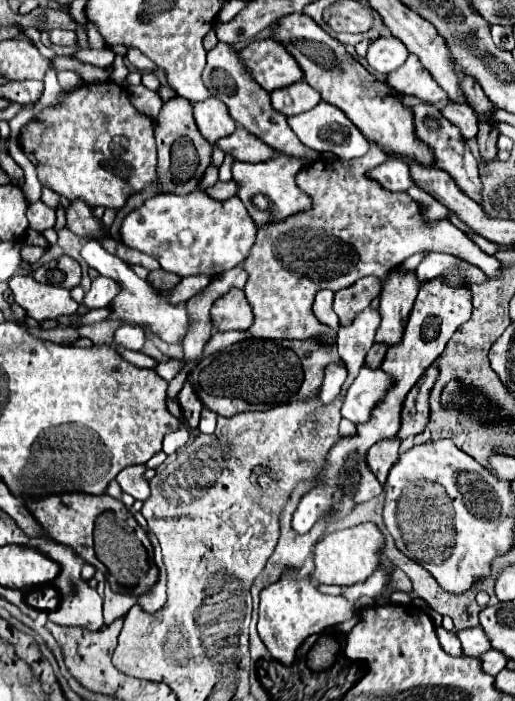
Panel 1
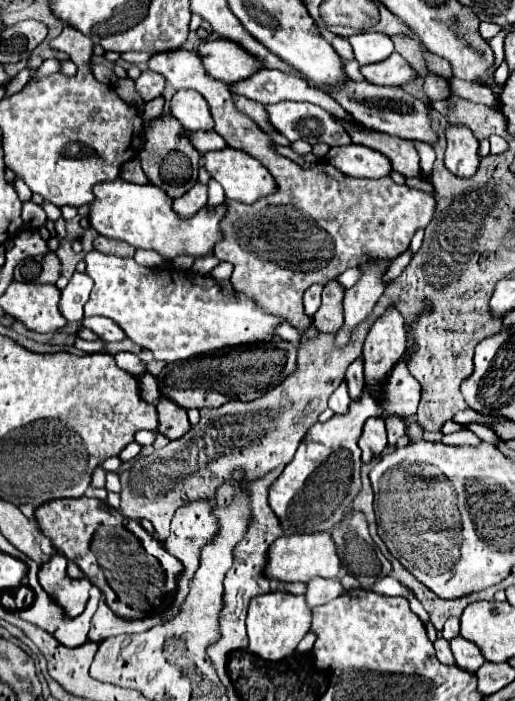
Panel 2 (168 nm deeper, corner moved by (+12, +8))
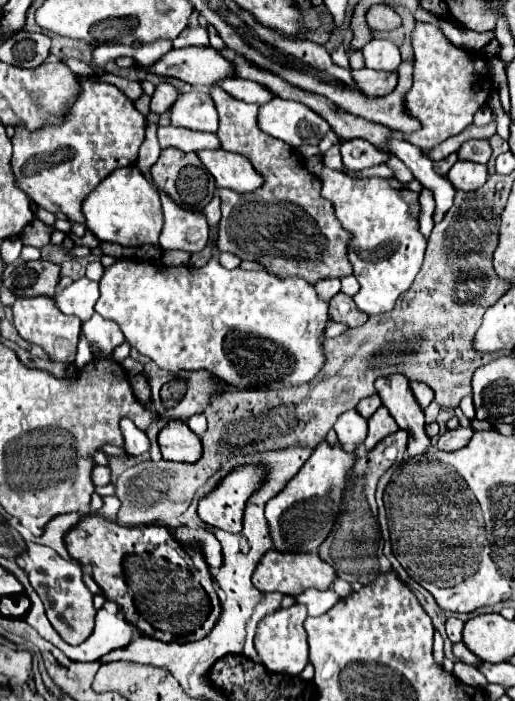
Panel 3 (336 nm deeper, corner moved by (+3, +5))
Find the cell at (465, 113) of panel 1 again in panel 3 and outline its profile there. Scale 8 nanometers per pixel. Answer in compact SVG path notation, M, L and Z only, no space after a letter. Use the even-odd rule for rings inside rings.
M455 162L455 166L449 170L447 178L451 180L451 184L457 190L463 192L473 192L477 188L481 188L487 180L487 168L479 166L475 162Z

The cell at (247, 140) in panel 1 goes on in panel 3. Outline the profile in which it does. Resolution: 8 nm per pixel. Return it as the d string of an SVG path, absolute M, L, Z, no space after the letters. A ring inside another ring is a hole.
M165 126L157 130L159 144L161 148L179 148L181 152L197 152L205 148L219 148L219 140L215 134L209 132L197 132L197 130L187 130L187 128L175 128L175 126Z

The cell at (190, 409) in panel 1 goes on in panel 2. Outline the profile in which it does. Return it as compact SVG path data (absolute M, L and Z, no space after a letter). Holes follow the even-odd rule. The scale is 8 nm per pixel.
M160 397L156 409L158 409L158 423L160 423L158 431L168 439L178 439L190 429L186 411L180 409L180 405L172 405L168 397Z

